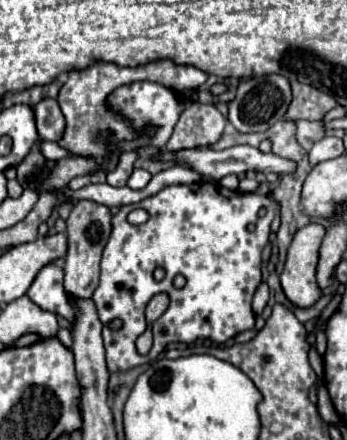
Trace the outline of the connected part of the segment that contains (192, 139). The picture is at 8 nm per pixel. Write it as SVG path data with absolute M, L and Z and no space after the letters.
M190 103L180 121L174 127L170 141L166 143L168 151L188 149L188 147L208 147L220 141L226 127L224 115L214 105Z

